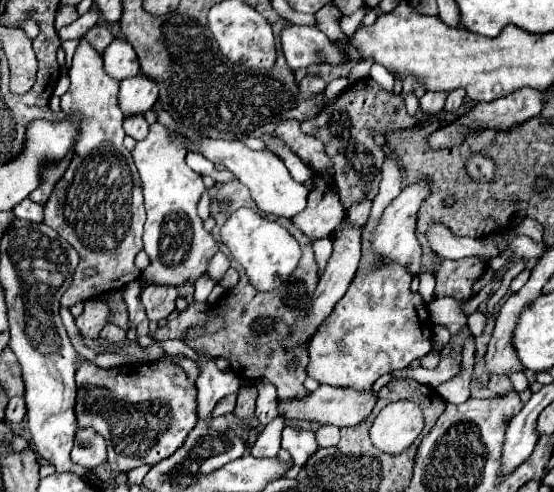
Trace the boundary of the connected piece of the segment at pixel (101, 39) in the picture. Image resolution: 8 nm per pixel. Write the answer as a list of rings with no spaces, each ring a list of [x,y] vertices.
[[[96,25],[92,27],[88,33],[86,33],[86,41],[98,51],[98,53],[104,53],[104,49],[112,43],[114,35],[112,31],[106,27],[106,25]]]

